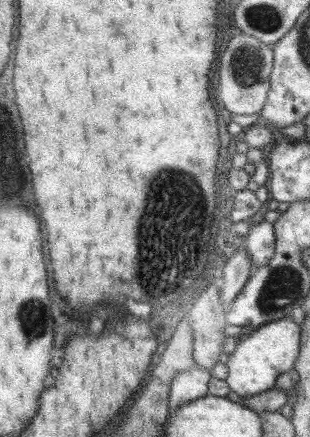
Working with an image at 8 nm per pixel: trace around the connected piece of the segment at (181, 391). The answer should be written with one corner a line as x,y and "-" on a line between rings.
196,365
176,375
170,383
167,418
187,402
206,396
208,394
207,383
211,376
206,370

